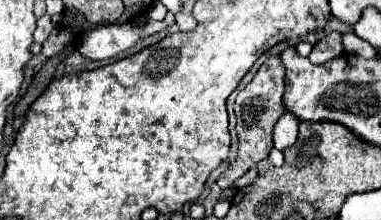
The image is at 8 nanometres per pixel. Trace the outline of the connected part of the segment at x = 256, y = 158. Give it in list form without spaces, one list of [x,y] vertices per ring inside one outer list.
[[[271,56],[263,62],[263,66],[257,70],[255,78],[239,92],[235,102],[235,114],[237,114],[237,138],[239,138],[239,154],[229,164],[229,168],[221,174],[217,180],[221,190],[227,190],[233,186],[237,178],[249,172],[251,166],[265,160],[273,148],[273,126],[279,120],[283,112],[283,90],[285,90],[285,68],[281,64],[279,56]]]

